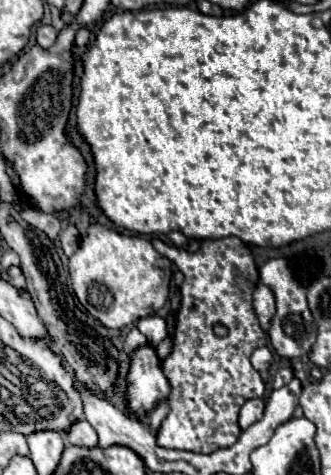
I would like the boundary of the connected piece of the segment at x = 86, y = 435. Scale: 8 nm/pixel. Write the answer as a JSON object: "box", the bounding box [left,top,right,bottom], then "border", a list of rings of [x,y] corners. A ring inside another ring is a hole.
{"box":[64,419,98,449],"border":[[[80,419],[78,423],[74,423],[70,427],[70,431],[64,435],[64,441],[70,445],[76,445],[76,447],[86,447],[86,449],[98,447],[98,435],[86,419]]]}

